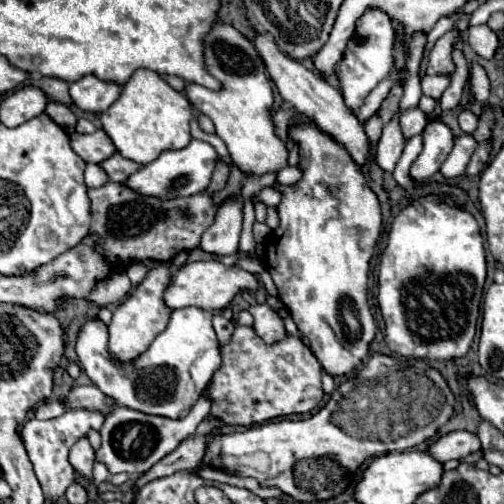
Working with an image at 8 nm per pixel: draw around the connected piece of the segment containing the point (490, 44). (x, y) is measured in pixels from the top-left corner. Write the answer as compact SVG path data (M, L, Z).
M478 25L478 27L470 27L468 43L480 57L490 59L498 47L498 37L494 31L488 29L488 25Z

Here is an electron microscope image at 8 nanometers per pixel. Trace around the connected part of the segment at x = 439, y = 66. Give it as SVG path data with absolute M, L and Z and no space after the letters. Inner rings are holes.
M448 31L446 35L442 35L434 49L430 51L430 61L428 61L428 75L436 75L436 73L452 73L454 71L454 63L452 63L452 43L456 39L456 31Z

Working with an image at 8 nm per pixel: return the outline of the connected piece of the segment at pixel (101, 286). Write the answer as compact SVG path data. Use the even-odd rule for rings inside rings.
M122 271L122 273L112 273L108 279L104 279L104 281L100 281L94 289L92 289L92 293L90 293L90 301L92 303L96 303L96 305L106 305L106 303L110 303L110 305L114 305L114 303L120 303L124 297L128 297L128 293L130 293L130 289L132 289L132 283L130 283L130 279L128 279L128 275Z

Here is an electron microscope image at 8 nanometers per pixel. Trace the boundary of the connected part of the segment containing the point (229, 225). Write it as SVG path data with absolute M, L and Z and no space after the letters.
M242 193L232 195L216 213L214 223L204 231L200 247L212 255L234 255L242 231Z

